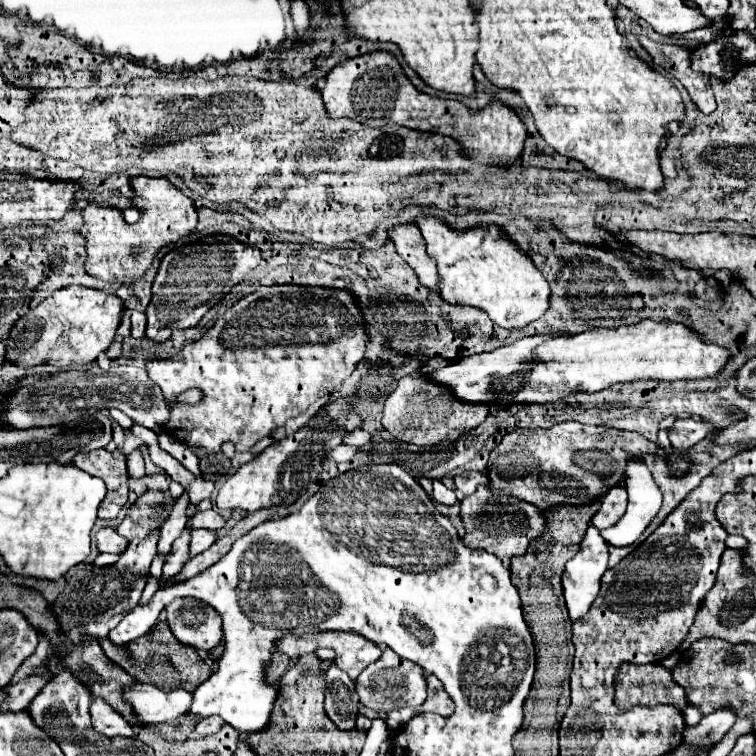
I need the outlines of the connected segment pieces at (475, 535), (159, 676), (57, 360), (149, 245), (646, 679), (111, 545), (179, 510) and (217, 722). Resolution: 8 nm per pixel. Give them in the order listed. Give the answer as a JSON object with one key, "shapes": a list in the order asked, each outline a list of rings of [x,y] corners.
{"shapes":[[[[479,487],[473,495],[461,501],[461,519],[465,525],[465,535],[463,535],[465,547],[483,549],[487,553],[497,555],[505,563],[509,563],[513,557],[525,555],[531,541],[539,539],[545,529],[545,513],[539,507],[517,497],[497,498],[489,491],[489,487]]],[[[161,617],[161,621],[157,623],[157,629],[153,631],[153,637],[139,637],[137,641],[131,641],[127,645],[121,645],[121,647],[113,647],[113,643],[109,639],[105,641],[99,641],[99,645],[103,647],[105,655],[117,663],[119,667],[123,667],[135,681],[139,683],[149,683],[149,685],[155,685],[155,687],[161,687],[163,691],[169,691],[169,689],[187,689],[187,691],[195,691],[195,687],[199,687],[203,681],[207,681],[213,673],[213,667],[189,645],[181,645],[171,629],[167,627],[167,623],[163,621],[165,617]]],[[[69,285],[53,291],[35,309],[19,317],[5,339],[5,361],[19,367],[35,367],[41,363],[71,369],[75,365],[93,363],[95,357],[111,345],[123,313],[123,301],[97,289]]],[[[133,179],[133,203],[141,205],[141,221],[137,225],[125,225],[117,209],[101,209],[99,205],[87,205],[83,209],[83,237],[85,237],[85,271],[107,283],[133,285],[151,267],[155,255],[161,247],[169,243],[179,243],[183,237],[195,231],[197,211],[189,197],[185,197],[167,179]]],[[[657,663],[647,665],[621,665],[615,681],[615,705],[621,709],[631,709],[635,705],[657,707],[675,705],[685,709],[685,691],[669,681],[669,669]]],[[[111,527],[99,529],[95,539],[97,539],[97,549],[101,553],[123,553],[129,545],[129,541],[121,535],[117,535],[117,531],[111,529]]],[[[183,493],[177,499],[177,503],[171,507],[171,513],[169,513],[169,517],[167,517],[167,521],[165,521],[163,529],[161,529],[161,535],[159,535],[159,543],[157,543],[159,553],[157,555],[167,555],[171,551],[173,541],[181,535],[181,531],[183,531],[183,527],[187,523],[187,517],[185,517],[187,501],[189,501],[189,497],[187,497],[187,493]]],[[[207,717],[197,725],[197,731],[201,735],[213,735],[213,733],[217,733],[221,729],[221,725],[223,725],[221,717]]]]}

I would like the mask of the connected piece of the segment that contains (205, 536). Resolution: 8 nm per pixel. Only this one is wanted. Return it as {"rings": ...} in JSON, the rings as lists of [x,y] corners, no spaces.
{"rings":[[[195,529],[191,533],[191,541],[189,541],[189,557],[195,557],[199,553],[203,553],[205,549],[209,549],[215,543],[217,535],[213,531],[207,529]]]}

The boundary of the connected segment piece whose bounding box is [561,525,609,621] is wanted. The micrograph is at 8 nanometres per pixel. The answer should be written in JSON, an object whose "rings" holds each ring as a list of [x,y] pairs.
{"rings":[[[589,525],[587,533],[585,533],[585,537],[581,541],[579,553],[565,565],[565,571],[563,571],[561,577],[566,607],[572,621],[587,615],[591,603],[595,601],[595,597],[599,593],[601,575],[607,571],[607,559],[609,559],[609,553],[607,553],[605,541],[601,541],[599,531],[593,529],[593,525]]]}

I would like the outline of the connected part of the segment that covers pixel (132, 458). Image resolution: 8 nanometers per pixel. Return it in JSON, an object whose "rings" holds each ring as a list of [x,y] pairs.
{"rings":[[[135,449],[127,455],[127,469],[129,469],[129,475],[135,479],[145,477],[145,463],[143,463],[141,449]]]}

